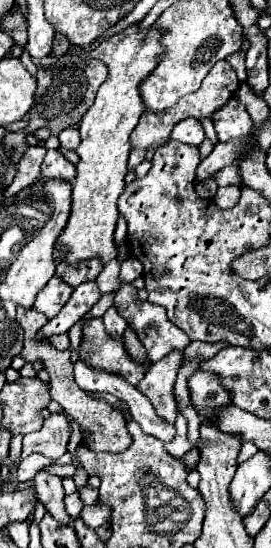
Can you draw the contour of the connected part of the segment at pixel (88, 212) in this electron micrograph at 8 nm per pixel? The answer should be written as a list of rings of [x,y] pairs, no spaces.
[[[137,25],[127,27],[125,31],[105,39],[95,51],[87,53],[89,57],[97,57],[101,59],[107,67],[109,67],[109,77],[101,83],[101,87],[97,89],[97,97],[95,103],[89,107],[89,111],[83,115],[81,125],[79,125],[79,133],[81,133],[81,143],[75,149],[77,155],[81,157],[79,165],[77,165],[77,177],[73,179],[73,199],[71,199],[71,215],[69,221],[63,229],[63,233],[57,237],[55,241],[55,251],[61,253],[61,261],[65,265],[77,267],[83,261],[89,259],[99,259],[101,265],[107,265],[107,261],[111,261],[111,257],[117,257],[117,245],[113,239],[115,233],[115,223],[117,223],[117,199],[123,193],[123,179],[127,173],[127,157],[129,157],[129,135],[135,129],[135,125],[139,123],[141,113],[145,111],[145,105],[139,97],[139,83],[147,77],[147,73],[151,73],[157,67],[157,55],[163,53],[159,39],[159,29],[143,29],[139,31]]]

